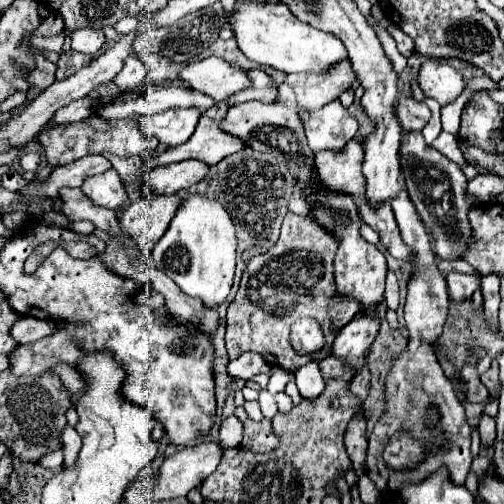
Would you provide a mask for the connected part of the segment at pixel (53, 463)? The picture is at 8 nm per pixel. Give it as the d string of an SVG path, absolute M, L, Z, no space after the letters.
M58 449L56 453L46 453L46 457L40 457L36 463L42 467L50 467L50 469L62 467L62 449Z

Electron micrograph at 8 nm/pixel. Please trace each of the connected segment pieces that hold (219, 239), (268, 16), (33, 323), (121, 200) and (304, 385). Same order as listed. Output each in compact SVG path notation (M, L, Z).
M186 195L168 231L154 247L152 257L154 265L186 295L200 297L204 307L218 307L230 295L236 265L236 235L226 209L202 195Z
M238 1L230 23L236 33L238 47L250 61L258 65L270 65L284 73L324 73L324 69L332 69L348 59L338 37L298 21L298 17L294 17L286 5Z
M22 317L14 323L12 327L12 337L22 344L29 344L39 339L49 336L56 331L56 324L46 319L32 319L32 317Z
M114 169L96 175L96 177L88 177L82 185L82 191L100 207L112 209L118 217L124 211L124 205L128 201L124 183L120 181L118 173Z
M312 359L306 365L302 365L294 373L294 377L296 377L298 391L304 397L316 397L316 395L320 395L324 391L324 379L322 379L322 373L320 373L318 359Z

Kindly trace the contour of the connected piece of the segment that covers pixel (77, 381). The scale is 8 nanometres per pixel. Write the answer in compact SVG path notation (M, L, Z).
M66 364L57 365L57 367L54 369L54 373L60 377L64 387L66 387L66 389L72 395L71 402L76 408L76 403L78 403L80 393L86 389L86 385L84 385L80 375L74 368Z

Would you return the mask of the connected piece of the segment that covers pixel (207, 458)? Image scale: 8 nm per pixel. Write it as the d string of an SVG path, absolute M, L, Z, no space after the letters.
M204 441L166 457L158 469L160 479L156 483L156 499L184 497L190 489L198 487L210 473L214 473L224 451L226 449L220 441Z

